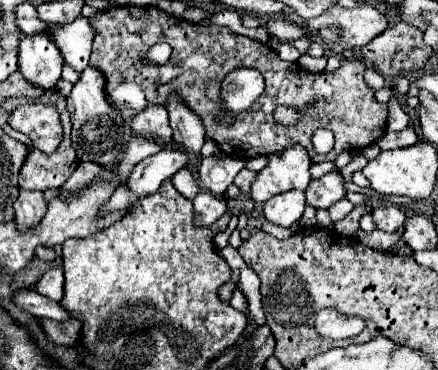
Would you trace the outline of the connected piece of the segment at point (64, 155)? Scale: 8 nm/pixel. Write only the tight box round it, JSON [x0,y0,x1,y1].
[19,92,79,190]

